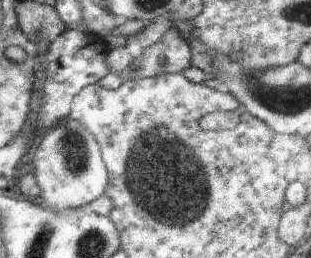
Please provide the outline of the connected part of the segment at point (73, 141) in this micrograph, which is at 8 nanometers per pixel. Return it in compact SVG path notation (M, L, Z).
M68 117L38 138L32 158L35 178L41 189L42 205L53 210L86 207L105 192L109 175L94 136L79 122Z

